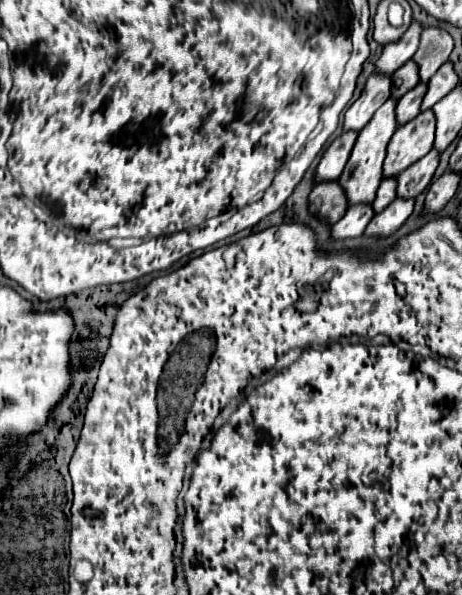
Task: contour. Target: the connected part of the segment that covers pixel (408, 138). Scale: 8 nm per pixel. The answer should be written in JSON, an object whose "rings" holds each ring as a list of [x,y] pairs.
{"rings":[[[431,109],[421,111],[415,119],[401,125],[393,133],[387,145],[383,175],[385,177],[399,175],[403,169],[407,169],[411,163],[415,163],[433,149],[433,139],[435,139],[435,115]]]}

